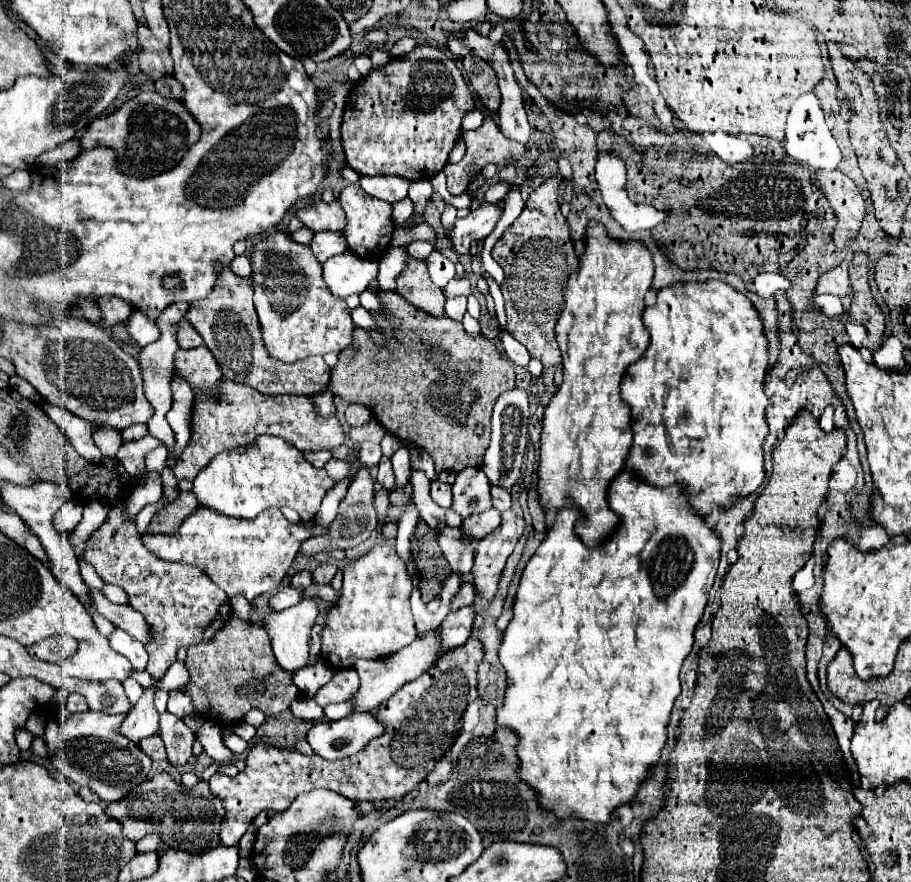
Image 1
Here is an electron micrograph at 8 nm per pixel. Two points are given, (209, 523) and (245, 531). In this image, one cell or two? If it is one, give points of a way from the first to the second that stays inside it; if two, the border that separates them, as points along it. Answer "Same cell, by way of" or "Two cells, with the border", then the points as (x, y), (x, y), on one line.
Same cell, by way of (227, 530)

